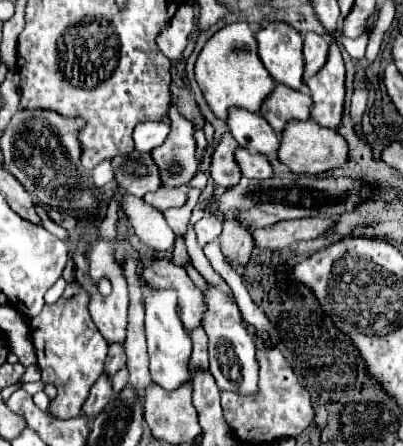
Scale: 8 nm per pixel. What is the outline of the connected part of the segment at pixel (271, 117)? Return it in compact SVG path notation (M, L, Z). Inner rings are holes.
M276 85L274 93L262 105L262 117L276 133L282 133L288 121L308 121L312 97L308 93L290 91L290 87Z

